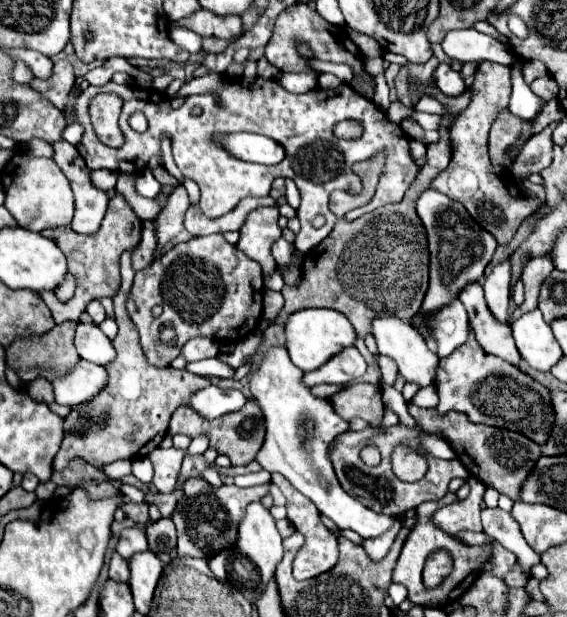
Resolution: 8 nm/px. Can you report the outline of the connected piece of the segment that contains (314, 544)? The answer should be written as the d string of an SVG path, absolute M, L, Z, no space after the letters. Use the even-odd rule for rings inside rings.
M272 473L272 483L276 483L280 487L280 491L288 499L288 505L286 505L288 519L292 521L292 525L296 527L296 531L300 531L306 537L306 543L302 545L302 549L298 551L298 555L294 559L294 577L296 579L310 579L310 577L316 577L316 575L332 569L336 565L336 561L338 561L338 539L322 523L320 511L316 509L316 505L312 505L312 501L306 495L302 495L300 491L296 491L292 487L292 483L288 483L288 479L284 479L280 473Z

